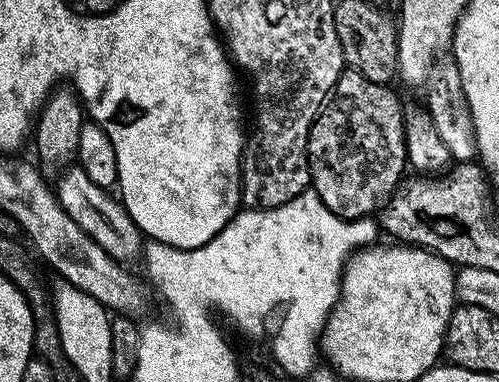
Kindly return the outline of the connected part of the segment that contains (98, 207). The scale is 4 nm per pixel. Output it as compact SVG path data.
M71 166L59 176L62 177L58 180L58 186L56 185L58 202L80 230L86 232L113 260L127 262L137 252L139 255L144 240L121 199L113 200L107 189L96 186L96 182L92 182L92 178L84 174L81 166Z

